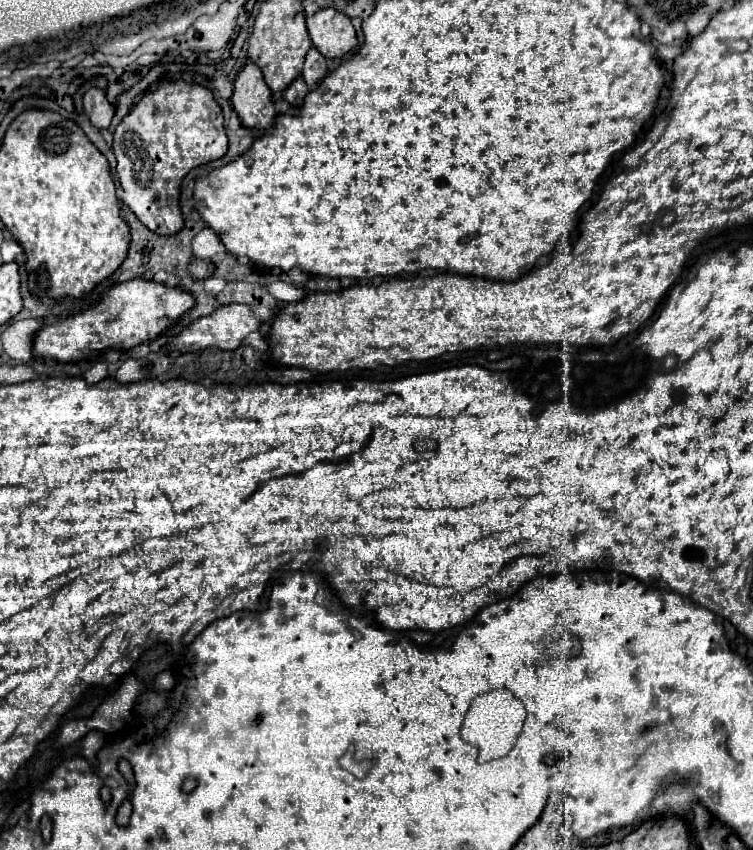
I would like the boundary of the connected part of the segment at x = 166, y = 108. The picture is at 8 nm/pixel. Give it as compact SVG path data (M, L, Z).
M158 82L156 90L146 90L114 130L112 142L118 160L116 172L124 188L124 204L152 232L176 234L182 224L180 184L196 166L218 160L228 150L224 118L212 92L200 84Z

